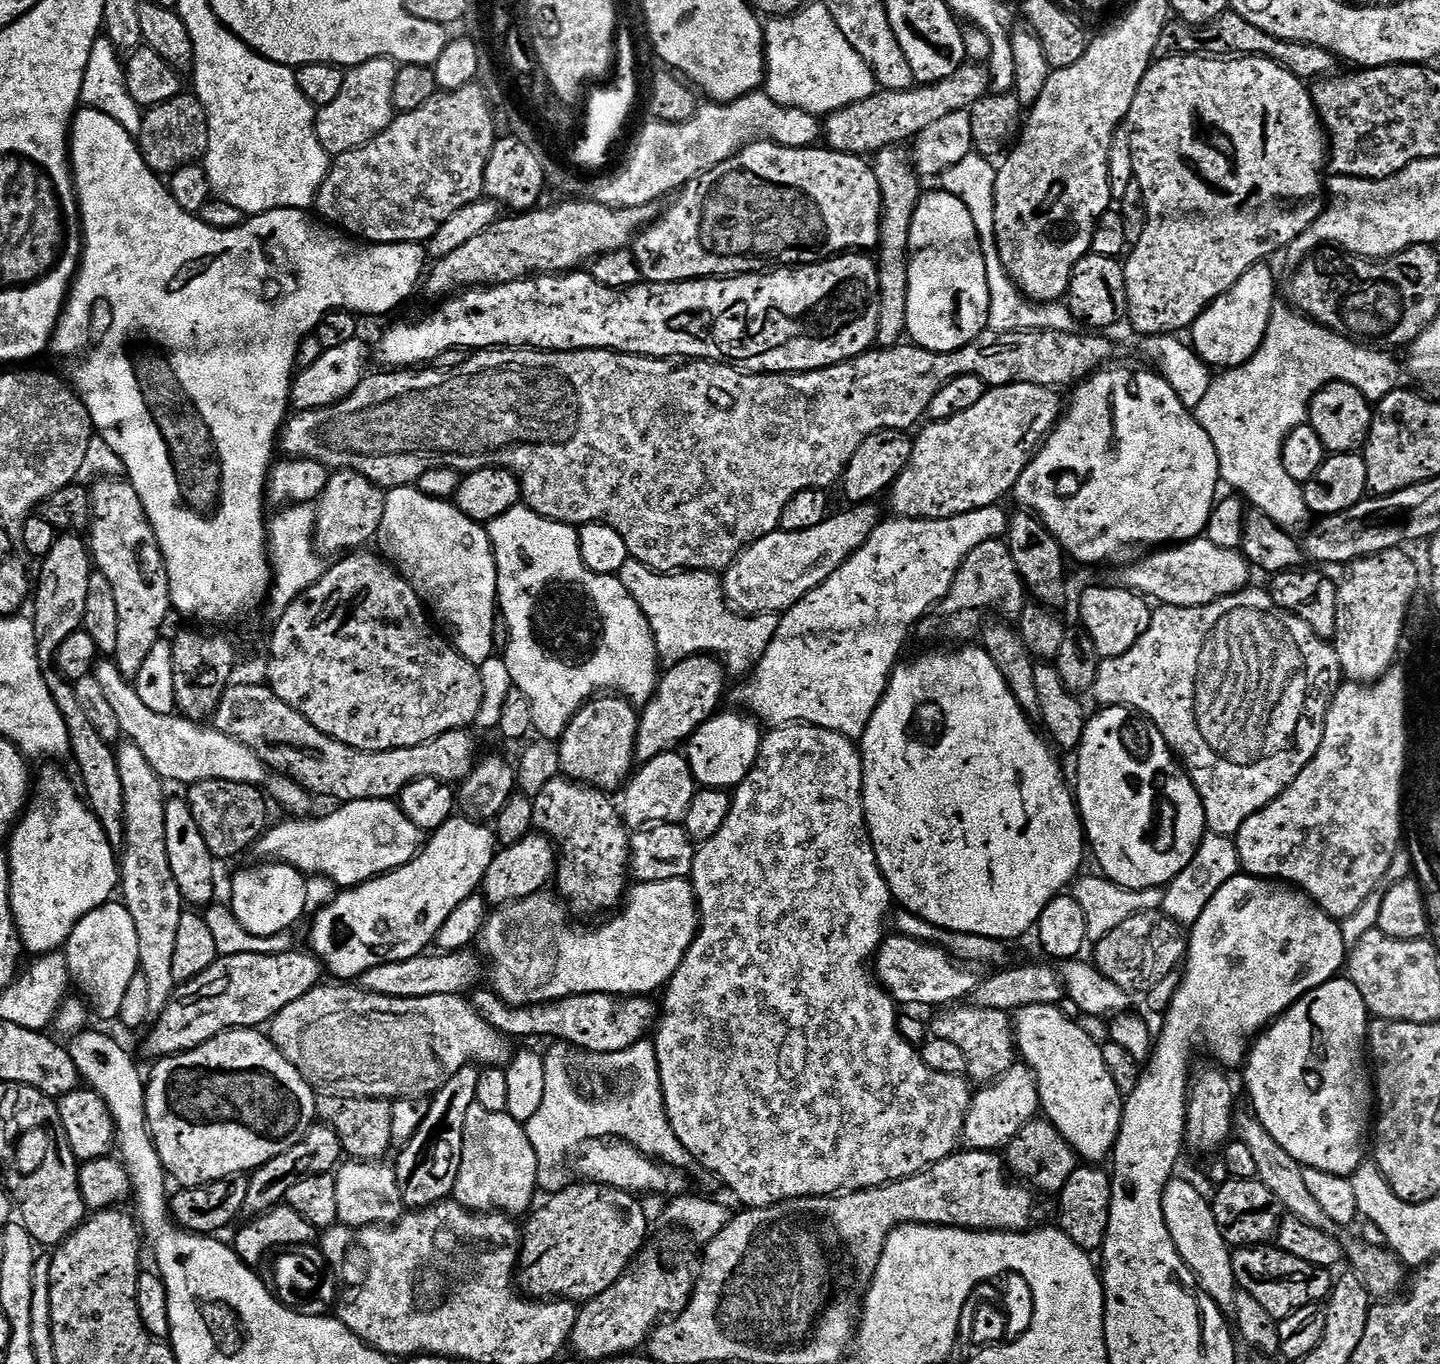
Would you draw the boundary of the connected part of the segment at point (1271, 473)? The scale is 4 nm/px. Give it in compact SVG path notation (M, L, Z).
M1273 315L1255 355L1246 363L1219 373L1194 411L1197 423L1202 425L1210 440L1214 442L1219 458L1221 481L1232 487L1229 489L1242 495L1250 504L1252 502L1259 513L1268 516L1285 530L1296 530L1296 527L1310 516L1303 485L1289 475L1284 466L1283 456L1287 436L1298 425L1307 421L1311 401L1327 388L1329 383L1342 383L1354 386L1369 403L1376 404L1399 385L1387 353L1368 349L1307 317L1295 315Z

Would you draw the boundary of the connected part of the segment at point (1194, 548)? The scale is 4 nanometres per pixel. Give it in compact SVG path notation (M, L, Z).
M1206 538L1189 540L1179 546L1168 546L1155 552L1158 553L1126 569L1122 584L1149 601L1157 600L1157 605L1197 608L1212 604L1215 600L1225 600L1227 596L1235 596L1249 587L1249 561L1244 561L1239 551L1218 548Z

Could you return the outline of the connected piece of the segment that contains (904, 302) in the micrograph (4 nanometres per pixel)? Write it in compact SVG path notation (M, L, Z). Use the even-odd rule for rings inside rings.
M900 146L884 148L875 153L874 167L878 178L878 190L882 190L882 218L880 219L880 243L878 267L874 272L874 283L879 291L878 330L876 344L881 349L897 347L907 333L908 319L908 243L910 242L910 226L914 218L914 210L922 195L921 177L918 175L913 161Z

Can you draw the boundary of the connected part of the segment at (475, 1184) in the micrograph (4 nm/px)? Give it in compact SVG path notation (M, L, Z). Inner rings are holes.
M472 1104L470 1110L466 1110L462 1166L454 1193L455 1203L472 1214L509 1212L516 1216L533 1207L536 1183L539 1185L541 1180L540 1163L534 1154L534 1146L530 1146L525 1125L519 1124L507 1112L486 1110Z

